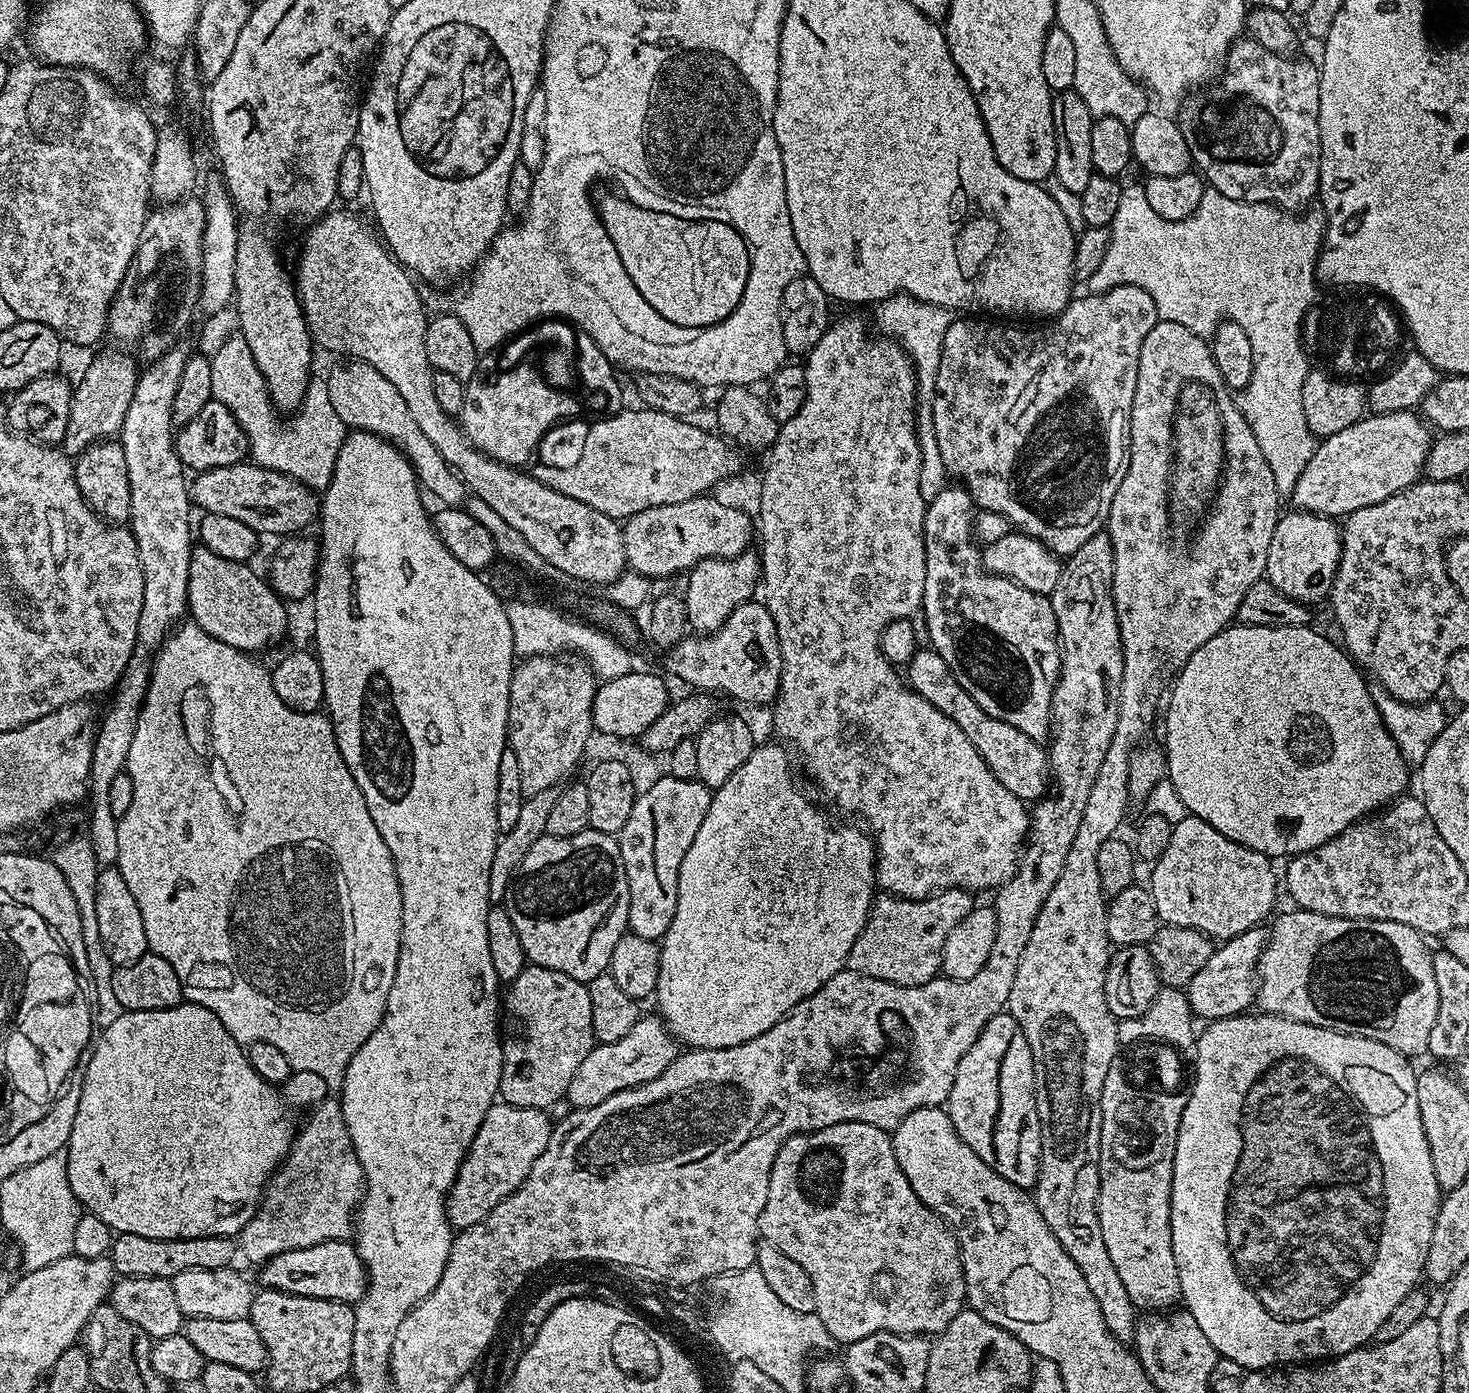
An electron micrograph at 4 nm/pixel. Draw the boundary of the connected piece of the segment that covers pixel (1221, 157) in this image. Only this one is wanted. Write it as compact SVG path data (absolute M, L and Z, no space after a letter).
M1241 38L1229 48L1222 65L1224 88L1218 89L1213 96L1192 94L1183 101L1185 104L1180 108L1178 123L1182 130L1182 138L1186 138L1186 146L1192 155L1192 163L1205 181L1222 194L1226 194L1226 198L1234 198L1238 202L1247 204L1275 204L1283 208L1285 212L1293 214L1307 209L1317 199L1320 191L1320 69L1315 63L1311 64L1308 60L1296 59L1274 54L1266 50L1266 46L1262 46L1257 40Z

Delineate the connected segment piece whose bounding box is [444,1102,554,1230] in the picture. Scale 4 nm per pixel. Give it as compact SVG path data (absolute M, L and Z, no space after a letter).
M493 1102L490 1110L486 1110L486 1118L482 1118L482 1126L478 1126L478 1134L474 1134L474 1142L468 1147L466 1158L460 1163L458 1174L448 1191L448 1199L444 1202L448 1223L453 1229L469 1228L482 1222L482 1218L486 1218L486 1214L490 1214L490 1210L494 1210L498 1202L514 1194L514 1190L518 1190L518 1186L526 1182L534 1162L538 1162L538 1154L542 1154L542 1150L546 1150L550 1142L553 1127L549 1113L543 1108L523 1108L513 1104Z

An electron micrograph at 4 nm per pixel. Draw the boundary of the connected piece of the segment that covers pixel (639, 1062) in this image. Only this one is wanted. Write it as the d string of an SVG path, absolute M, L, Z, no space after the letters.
M641 1015L626 1038L609 1044L597 1044L590 1054L586 1054L582 1066L578 1066L578 1070L574 1070L574 1078L570 1078L566 1099L576 1110L598 1106L598 1102L606 1102L606 1098L622 1090L642 1086L658 1078L658 1074L662 1074L662 1070L666 1070L666 1066L670 1066L677 1055L678 1041L669 1034L659 1015Z

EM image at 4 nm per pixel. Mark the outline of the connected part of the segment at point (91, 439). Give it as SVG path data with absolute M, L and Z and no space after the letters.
M104 352L101 356L94 357L89 362L84 377L78 382L75 381L72 401L70 402L70 418L62 445L63 451L67 452L69 457L75 458L81 452L85 452L91 444L98 444L101 440L115 437L126 422L126 410L130 410L130 398L134 398L134 390L140 377L138 367L136 368L136 364L138 365L137 357L132 356L127 356L124 352Z

